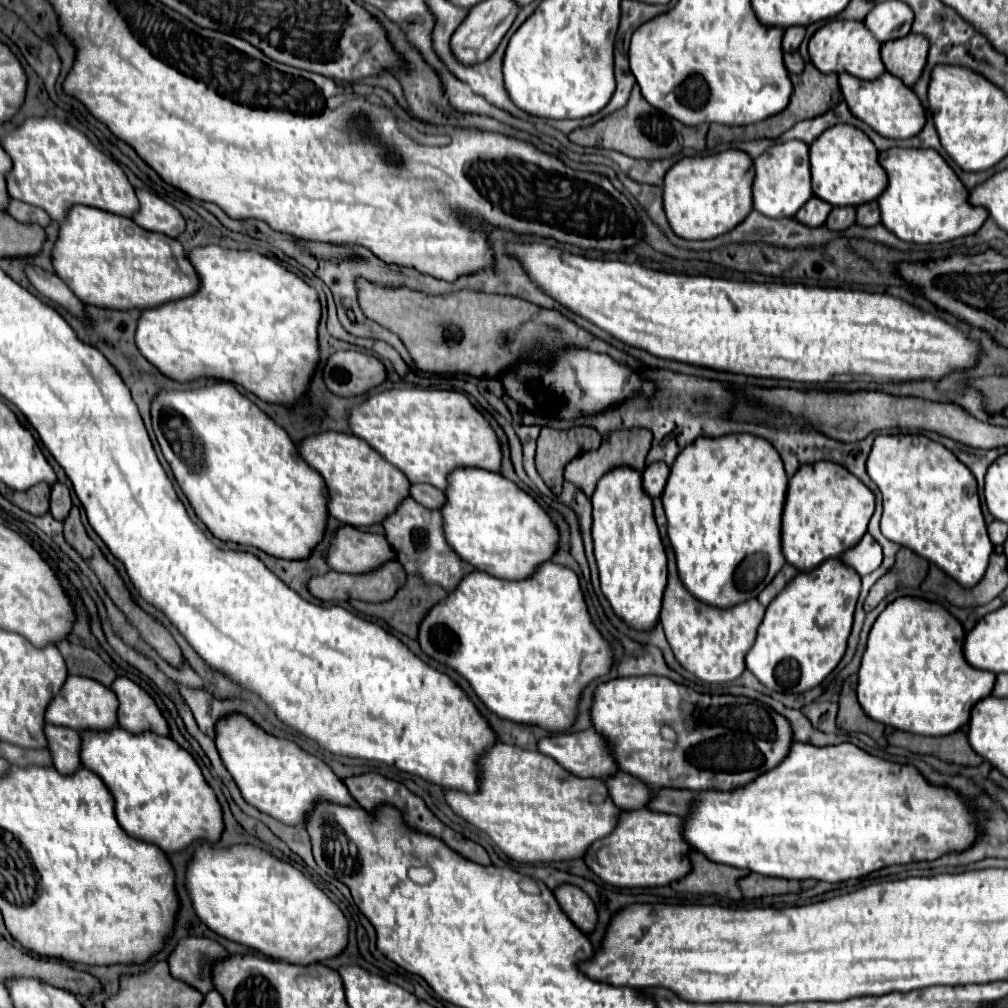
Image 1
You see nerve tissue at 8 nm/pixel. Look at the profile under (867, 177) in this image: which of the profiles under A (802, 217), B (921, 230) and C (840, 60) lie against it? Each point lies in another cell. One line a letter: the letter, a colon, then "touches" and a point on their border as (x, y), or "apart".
A: touches (823, 200)
B: touches (886, 175)
C: apart

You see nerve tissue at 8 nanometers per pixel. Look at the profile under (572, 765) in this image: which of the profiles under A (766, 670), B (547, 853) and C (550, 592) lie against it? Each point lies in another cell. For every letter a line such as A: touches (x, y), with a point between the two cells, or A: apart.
A: apart
B: touches (566, 769)
C: touches (560, 732)

